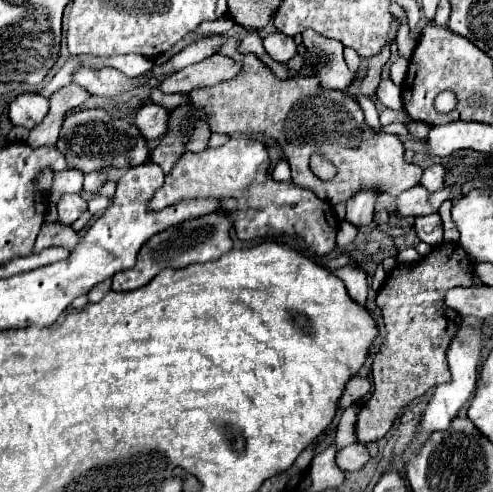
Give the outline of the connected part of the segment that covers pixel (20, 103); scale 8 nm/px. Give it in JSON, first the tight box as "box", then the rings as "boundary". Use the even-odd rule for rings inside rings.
{"box":[9,94,49,128],"boundary":[[[19,94],[11,104],[9,104],[9,120],[13,126],[23,126],[23,128],[35,128],[49,112],[49,102],[47,98],[39,94]]]}

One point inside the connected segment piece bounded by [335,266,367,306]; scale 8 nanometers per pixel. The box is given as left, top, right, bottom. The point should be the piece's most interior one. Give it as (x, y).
(355, 279)

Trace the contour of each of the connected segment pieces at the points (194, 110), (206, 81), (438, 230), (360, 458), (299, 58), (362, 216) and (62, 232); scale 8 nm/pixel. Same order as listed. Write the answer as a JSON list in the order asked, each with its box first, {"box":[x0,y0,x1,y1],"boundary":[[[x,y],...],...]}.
[{"box":[151,102,213,174],"boundary":[[[193,102],[171,110],[167,120],[167,132],[161,138],[159,146],[151,152],[151,162],[161,166],[161,170],[169,174],[181,158],[183,150],[203,152],[213,134],[209,128],[209,120],[205,120],[203,116],[203,110],[197,108]]]},{"box":[160,54,239,94],"boundary":[[[213,54],[197,64],[191,64],[169,78],[165,78],[160,84],[160,89],[164,94],[189,94],[197,86],[213,86],[217,82],[229,80],[239,72],[239,64],[233,62],[227,56]]]},{"box":[415,214,443,246],"boundary":[[[439,214],[419,216],[415,220],[415,230],[421,242],[427,242],[429,246],[439,246],[443,242],[443,222]]]},{"box":[337,442,369,472],"boundary":[[[355,442],[355,444],[349,444],[345,448],[339,448],[337,450],[337,466],[341,470],[347,470],[347,472],[353,472],[353,470],[359,470],[365,466],[365,462],[369,460],[369,452],[363,444]]]},{"box":[285,45,305,76],"boundary":[[[299,45],[297,47],[297,54],[285,64],[287,66],[287,70],[289,70],[289,74],[291,76],[297,76],[299,74],[299,68],[302,67],[303,57],[305,56],[305,47],[303,45]]]},{"box":[345,192,377,228],"boundary":[[[359,192],[357,196],[353,196],[353,200],[347,202],[345,220],[357,228],[371,224],[375,200],[377,200],[377,192]]]},{"box":[35,222,79,252],"boundary":[[[45,222],[41,226],[41,232],[37,236],[35,242],[35,252],[49,248],[49,246],[67,246],[69,250],[75,248],[79,236],[75,234],[75,230],[71,226],[61,226],[61,224],[49,224]]]}]

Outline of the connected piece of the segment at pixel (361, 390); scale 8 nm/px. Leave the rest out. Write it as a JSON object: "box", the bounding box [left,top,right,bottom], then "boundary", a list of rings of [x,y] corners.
{"box":[341,376,371,408],"boundary":[[[353,376],[353,378],[347,382],[345,390],[343,390],[341,406],[347,408],[347,406],[351,406],[353,402],[361,400],[361,398],[369,392],[369,388],[371,388],[371,384],[369,384],[369,380],[367,380],[365,376]]]}

